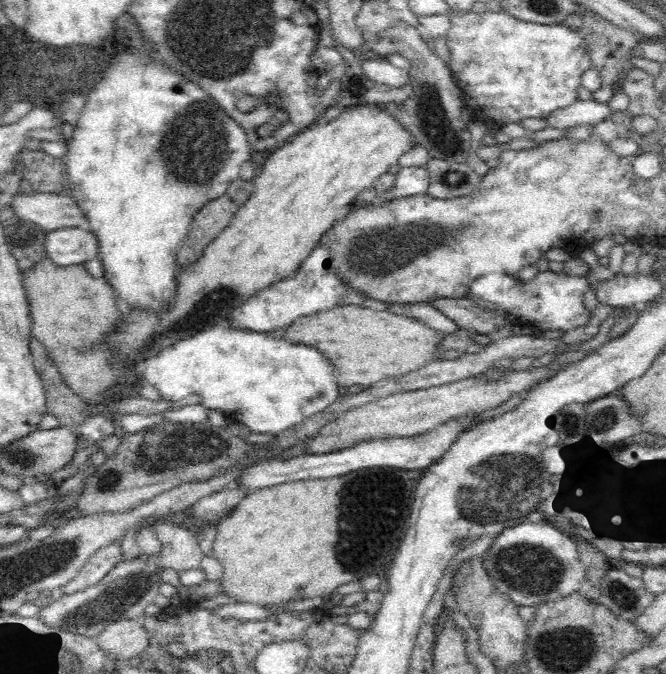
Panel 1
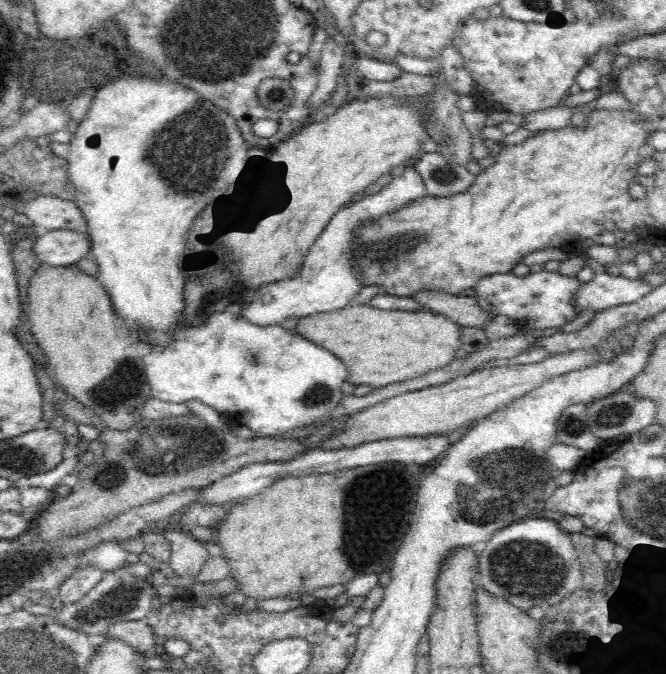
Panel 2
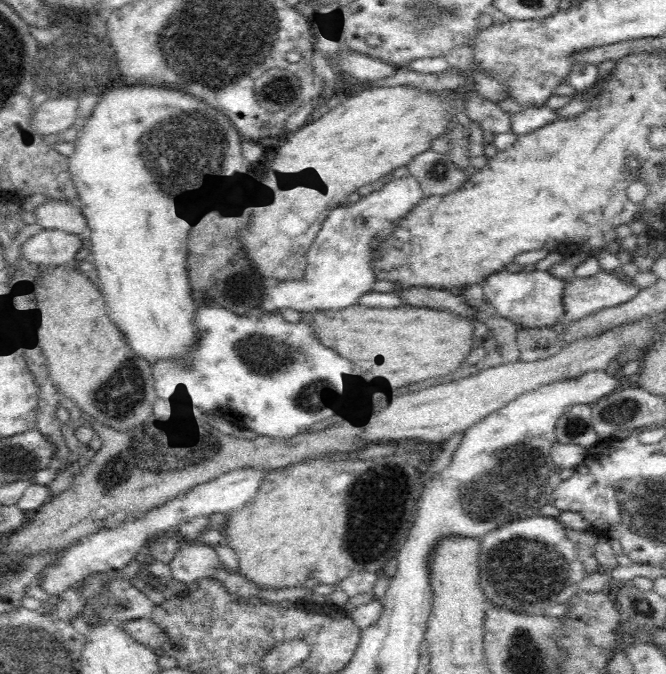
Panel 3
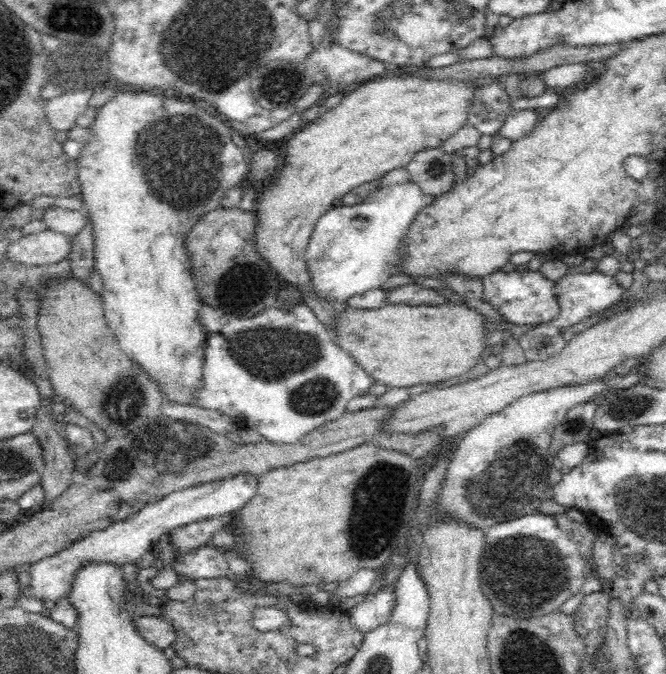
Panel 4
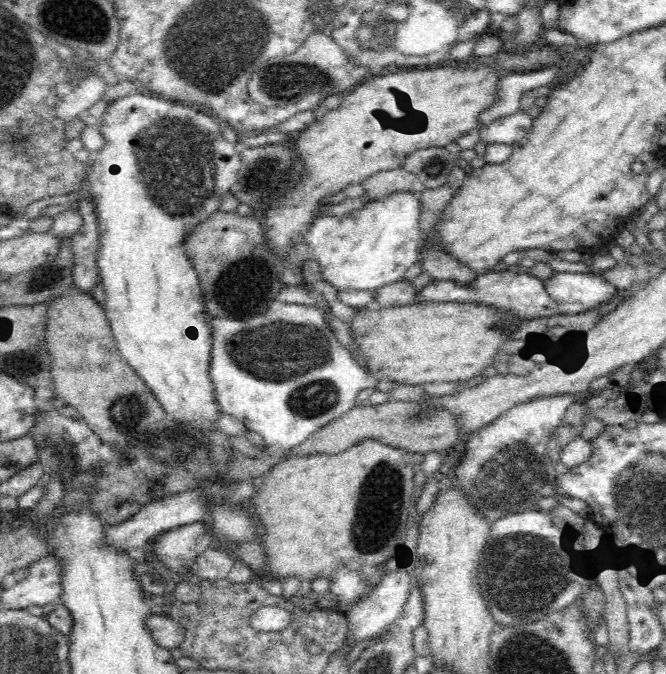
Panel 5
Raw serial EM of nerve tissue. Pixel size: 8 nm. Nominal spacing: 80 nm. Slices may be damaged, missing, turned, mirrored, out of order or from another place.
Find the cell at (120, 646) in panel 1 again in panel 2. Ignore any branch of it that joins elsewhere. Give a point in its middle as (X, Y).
(139, 634)

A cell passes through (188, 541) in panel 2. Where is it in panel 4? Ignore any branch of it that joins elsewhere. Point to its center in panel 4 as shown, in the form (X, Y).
(208, 563)

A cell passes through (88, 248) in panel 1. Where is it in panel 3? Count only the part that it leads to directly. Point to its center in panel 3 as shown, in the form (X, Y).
(49, 248)

